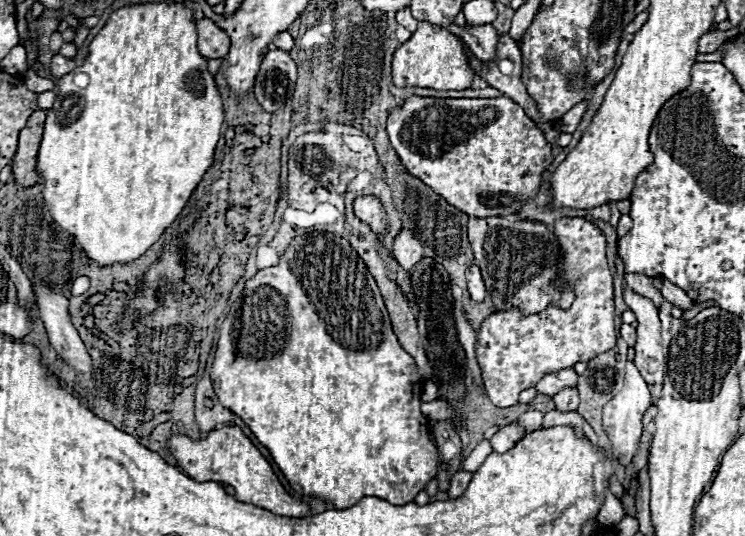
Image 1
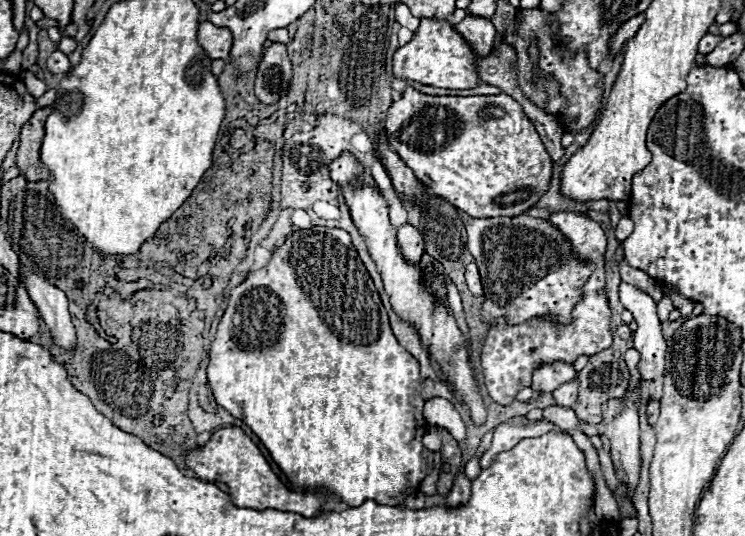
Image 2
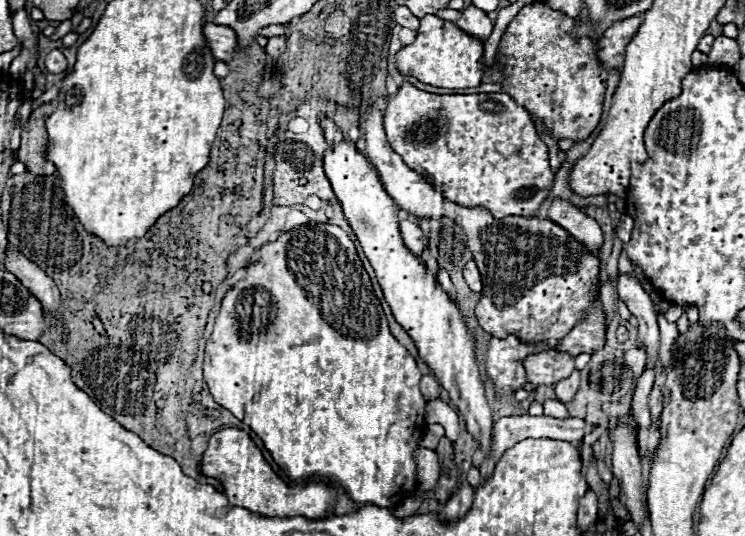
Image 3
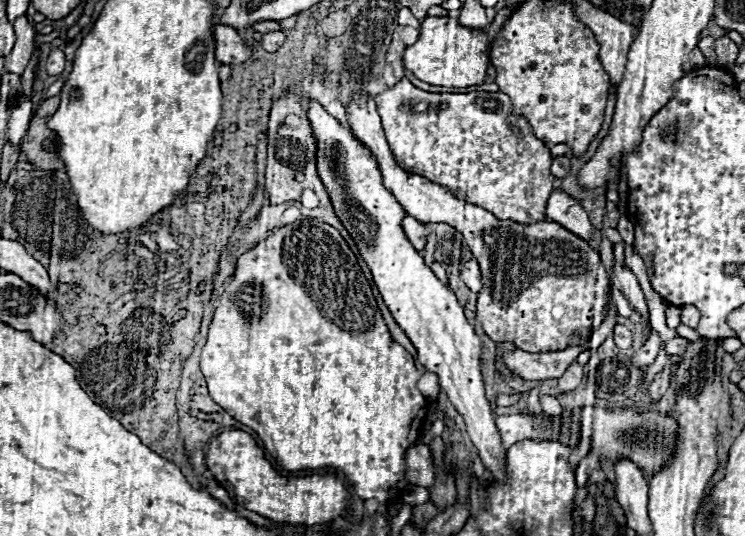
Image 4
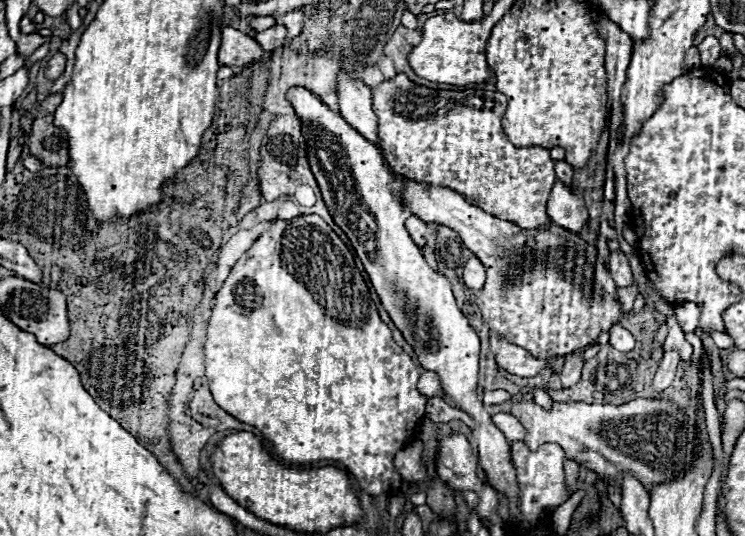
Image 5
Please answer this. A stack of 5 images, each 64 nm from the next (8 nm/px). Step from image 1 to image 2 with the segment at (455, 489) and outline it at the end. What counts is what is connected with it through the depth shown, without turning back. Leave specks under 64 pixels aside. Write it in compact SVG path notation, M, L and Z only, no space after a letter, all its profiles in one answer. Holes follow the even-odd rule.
M462 472L456 476L454 480L454 486L452 490L448 492L448 498L446 498L446 506L458 506L458 504L466 504L470 498L470 478Z

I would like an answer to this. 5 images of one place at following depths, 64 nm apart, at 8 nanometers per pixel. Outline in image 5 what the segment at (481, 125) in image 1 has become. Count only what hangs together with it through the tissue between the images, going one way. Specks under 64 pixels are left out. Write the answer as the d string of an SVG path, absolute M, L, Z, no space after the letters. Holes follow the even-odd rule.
M404 72L398 74L394 80L386 80L372 90L372 108L378 116L378 136L382 140L388 164L394 172L418 182L452 188L470 204L502 220L514 222L520 228L530 230L538 228L540 224L550 224L550 218L546 214L546 200L556 182L554 160L550 158L548 148L542 146L516 148L508 140L500 124L506 106L508 98L500 92L430 90L408 80Z

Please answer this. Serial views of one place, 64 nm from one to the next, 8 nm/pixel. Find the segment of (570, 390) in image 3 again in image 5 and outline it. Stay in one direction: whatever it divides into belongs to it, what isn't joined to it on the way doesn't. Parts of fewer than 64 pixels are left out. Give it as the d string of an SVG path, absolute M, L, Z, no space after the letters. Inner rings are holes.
M574 354L574 356L568 356L566 358L566 364L560 372L560 380L562 380L562 388L570 388L570 386L576 386L580 376L582 376L582 366L584 366L584 360L582 360L582 354Z

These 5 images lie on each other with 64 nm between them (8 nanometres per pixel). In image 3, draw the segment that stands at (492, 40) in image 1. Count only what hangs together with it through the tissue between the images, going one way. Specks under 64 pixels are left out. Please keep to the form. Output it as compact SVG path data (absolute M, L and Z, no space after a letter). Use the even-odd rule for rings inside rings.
M472 4L462 10L462 18L456 22L456 26L462 32L470 34L472 38L480 40L482 44L488 40L488 36L492 34L492 28L494 28L492 22L488 20L488 16L484 12L478 12L478 8L474 8Z

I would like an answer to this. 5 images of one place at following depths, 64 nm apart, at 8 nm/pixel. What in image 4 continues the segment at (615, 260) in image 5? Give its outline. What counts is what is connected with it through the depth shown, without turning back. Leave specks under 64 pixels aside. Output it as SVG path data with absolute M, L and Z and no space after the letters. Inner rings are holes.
M618 262L614 264L614 272L610 274L610 280L612 280L612 286L616 290L620 290L628 300L630 300L630 306L634 310L640 312L640 316L648 318L648 306L646 306L646 298L644 298L644 292L640 290L640 284L636 280L636 276L628 270L628 268L622 268Z

